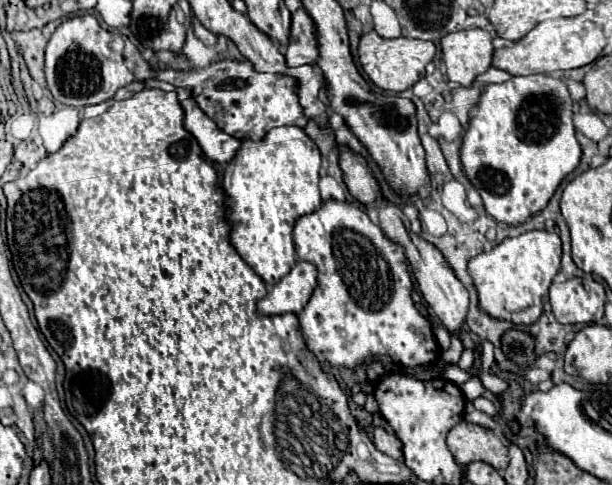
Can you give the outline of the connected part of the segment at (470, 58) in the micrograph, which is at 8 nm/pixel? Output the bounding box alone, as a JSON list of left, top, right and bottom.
[440,28,494,86]

